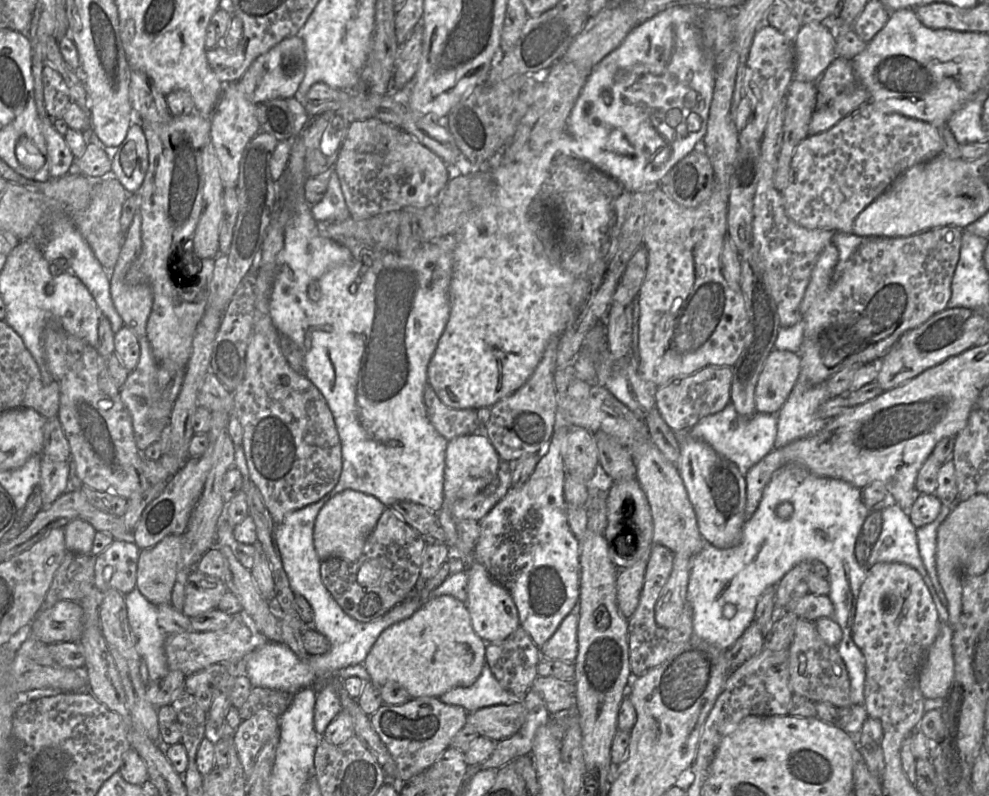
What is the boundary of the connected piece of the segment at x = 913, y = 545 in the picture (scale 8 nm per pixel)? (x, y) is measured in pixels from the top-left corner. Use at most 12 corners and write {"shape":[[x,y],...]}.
{"shape":[[894,501],[880,509],[882,531],[868,567],[881,562],[917,570],[932,595],[940,621],[949,623],[921,559],[917,528]]}

